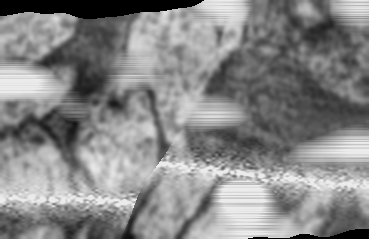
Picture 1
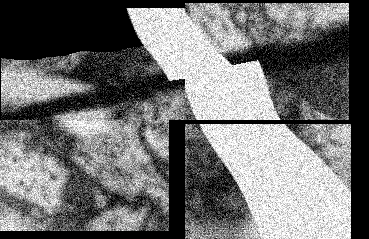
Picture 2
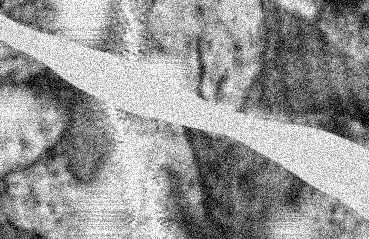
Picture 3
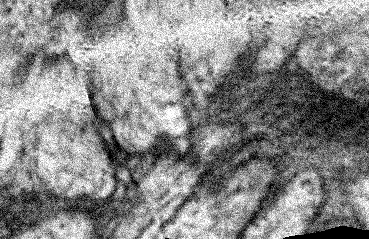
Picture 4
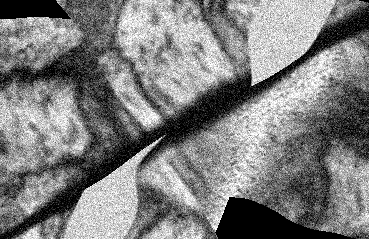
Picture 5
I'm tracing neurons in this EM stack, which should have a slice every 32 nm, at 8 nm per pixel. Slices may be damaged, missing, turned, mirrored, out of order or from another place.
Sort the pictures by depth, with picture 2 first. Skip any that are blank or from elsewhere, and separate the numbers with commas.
2, 3, 5, 1, 4

